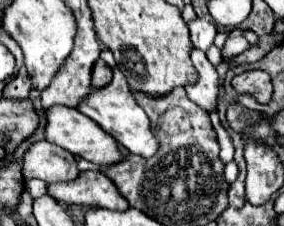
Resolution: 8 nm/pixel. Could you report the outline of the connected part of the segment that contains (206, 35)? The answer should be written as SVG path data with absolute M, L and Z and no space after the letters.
M195 18L193 22L189 22L189 30L191 30L191 40L195 44L195 48L199 50L207 50L217 34L215 24L203 20L203 18Z

